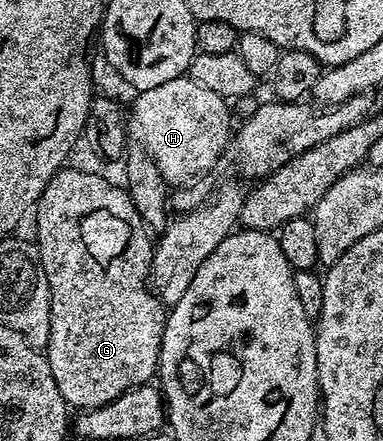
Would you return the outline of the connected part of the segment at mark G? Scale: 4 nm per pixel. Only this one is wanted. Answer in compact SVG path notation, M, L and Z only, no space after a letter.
M62 167L57 170L54 177L49 180L43 195L37 201L35 214L37 213L37 237L35 244L43 271L47 275L47 287L51 291L51 335L49 336L49 347L47 356L51 375L55 375L55 383L59 387L59 395L63 395L66 405L77 411L88 411L98 409L107 403L111 403L116 397L126 393L128 389L144 386L154 380L161 363L161 340L165 330L165 318L167 316L166 306L157 300L151 292L151 274L153 272L154 242L149 241L150 230L141 221L140 215L132 205L128 192L119 184L112 185L105 177L97 173L88 173L85 169L69 169Z

